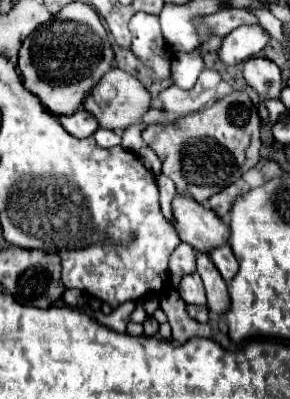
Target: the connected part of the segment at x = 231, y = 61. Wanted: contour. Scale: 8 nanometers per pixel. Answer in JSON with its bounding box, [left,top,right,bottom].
[218,26,270,66]

